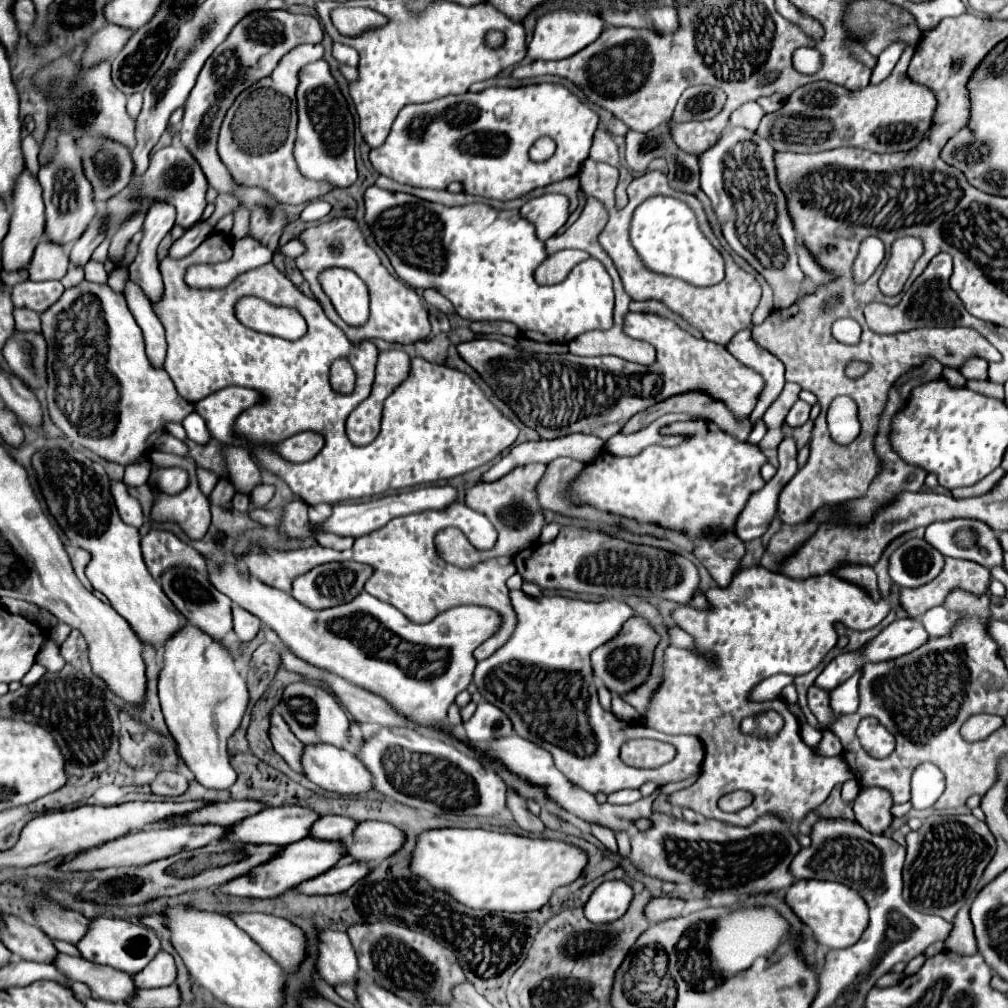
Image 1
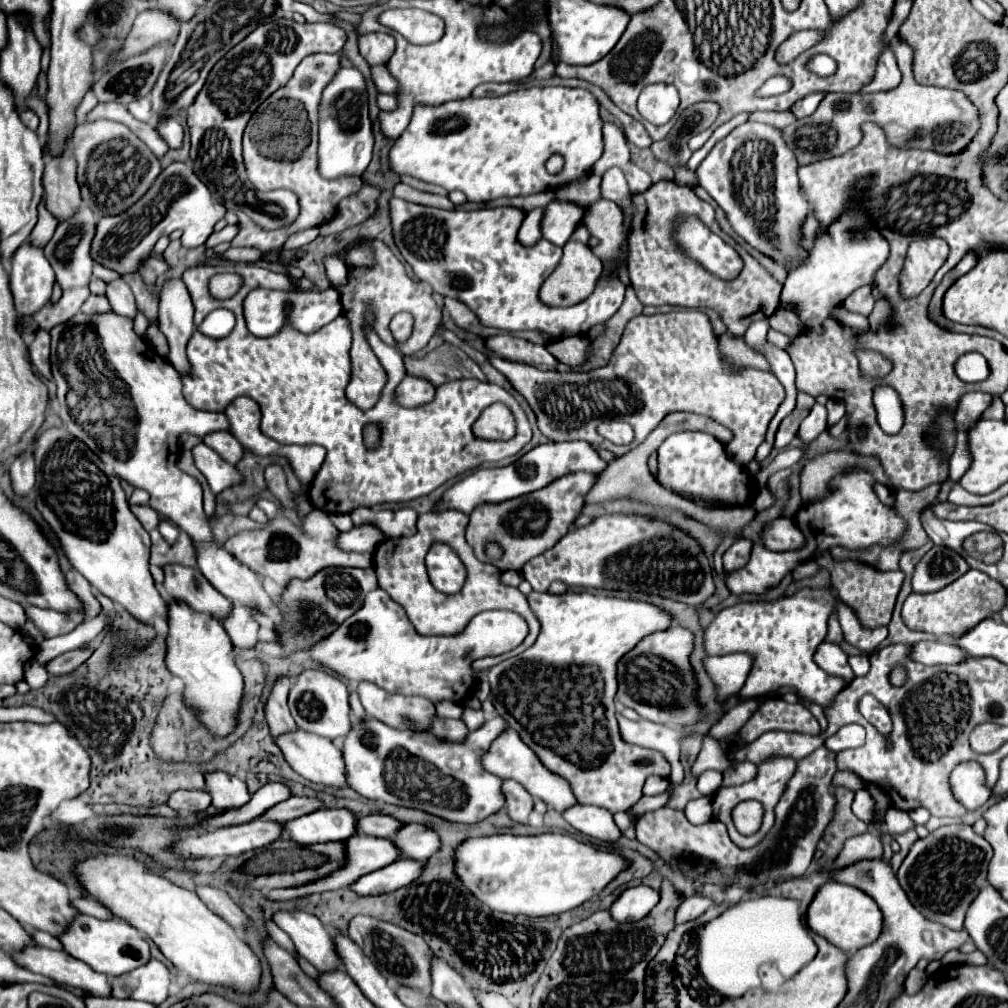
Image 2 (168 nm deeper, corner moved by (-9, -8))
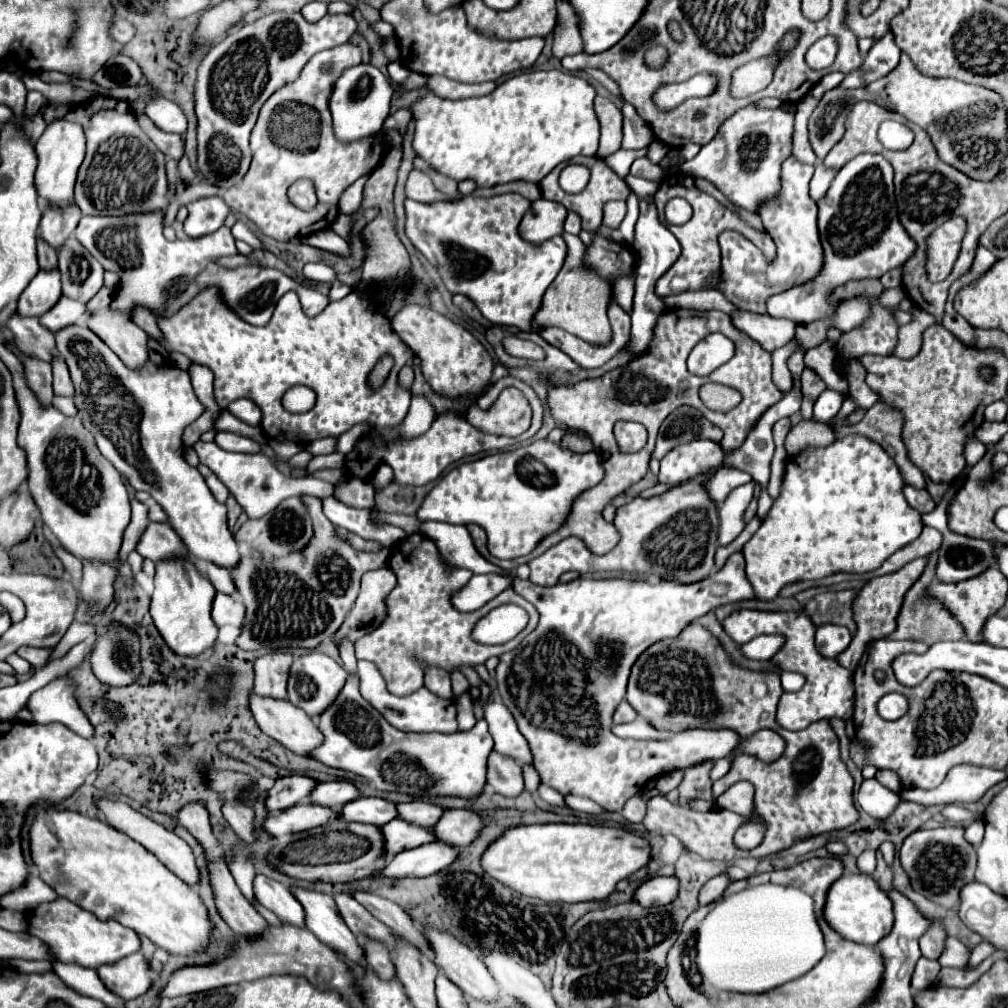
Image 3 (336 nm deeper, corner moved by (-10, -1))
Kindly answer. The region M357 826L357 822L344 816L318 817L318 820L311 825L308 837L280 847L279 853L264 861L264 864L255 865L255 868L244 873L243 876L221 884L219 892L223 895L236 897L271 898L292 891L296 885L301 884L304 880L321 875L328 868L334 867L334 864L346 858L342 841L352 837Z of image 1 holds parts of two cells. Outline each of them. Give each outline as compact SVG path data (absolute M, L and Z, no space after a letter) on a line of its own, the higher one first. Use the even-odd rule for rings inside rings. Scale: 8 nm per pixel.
M322 816L318 817L318 820L311 825L308 837L324 842L343 841L352 837L357 826L357 822L344 816Z
M305 837L303 840L280 847L279 853L264 861L264 864L255 865L255 868L244 873L243 876L221 884L219 892L223 895L250 898L281 896L285 892L292 891L296 885L301 884L304 880L309 880L326 872L328 868L334 867L334 864L339 863L344 858L346 855L342 841L324 842Z

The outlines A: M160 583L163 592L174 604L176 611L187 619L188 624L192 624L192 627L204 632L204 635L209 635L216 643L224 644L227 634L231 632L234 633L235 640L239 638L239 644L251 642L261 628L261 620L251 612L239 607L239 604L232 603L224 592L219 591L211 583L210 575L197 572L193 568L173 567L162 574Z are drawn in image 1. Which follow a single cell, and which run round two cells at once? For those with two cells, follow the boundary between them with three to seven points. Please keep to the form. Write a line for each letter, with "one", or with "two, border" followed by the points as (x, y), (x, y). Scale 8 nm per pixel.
A: two, border (232, 603), (232, 618), (233, 632)

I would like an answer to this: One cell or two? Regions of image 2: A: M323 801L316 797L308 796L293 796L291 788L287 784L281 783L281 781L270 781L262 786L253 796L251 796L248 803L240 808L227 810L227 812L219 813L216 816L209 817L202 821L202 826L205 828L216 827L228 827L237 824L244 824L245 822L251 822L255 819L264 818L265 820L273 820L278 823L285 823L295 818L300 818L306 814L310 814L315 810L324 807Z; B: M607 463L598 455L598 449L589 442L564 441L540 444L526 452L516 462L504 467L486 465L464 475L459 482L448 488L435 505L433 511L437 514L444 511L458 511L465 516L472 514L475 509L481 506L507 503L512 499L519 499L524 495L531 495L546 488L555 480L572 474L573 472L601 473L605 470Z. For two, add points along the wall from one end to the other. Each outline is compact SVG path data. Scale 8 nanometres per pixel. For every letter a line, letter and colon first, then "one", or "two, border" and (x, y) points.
A: two, border (292, 796), (277, 803), (260, 816)
B: one

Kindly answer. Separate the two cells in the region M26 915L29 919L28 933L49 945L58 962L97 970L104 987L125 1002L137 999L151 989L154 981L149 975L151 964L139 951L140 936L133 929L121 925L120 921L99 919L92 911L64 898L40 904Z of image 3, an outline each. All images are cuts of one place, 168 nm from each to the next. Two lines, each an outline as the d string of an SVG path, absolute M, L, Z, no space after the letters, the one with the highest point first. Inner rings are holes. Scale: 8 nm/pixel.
M57 898L57 901L40 904L26 915L29 919L28 933L49 945L58 962L96 970L101 965L112 964L140 952L140 936L133 929L124 927L114 918L99 919L92 911L82 909L69 899Z
M141 952L133 953L123 960L101 965L97 970L104 987L124 1001L137 999L147 993L153 985L149 975L151 964Z

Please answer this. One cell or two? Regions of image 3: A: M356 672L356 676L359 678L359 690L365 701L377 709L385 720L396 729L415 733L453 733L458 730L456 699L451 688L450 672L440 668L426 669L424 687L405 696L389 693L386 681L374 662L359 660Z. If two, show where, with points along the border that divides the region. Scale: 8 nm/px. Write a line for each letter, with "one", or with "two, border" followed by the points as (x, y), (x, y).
A: two, border (424, 686), (427, 686), (441, 697), (454, 698)

